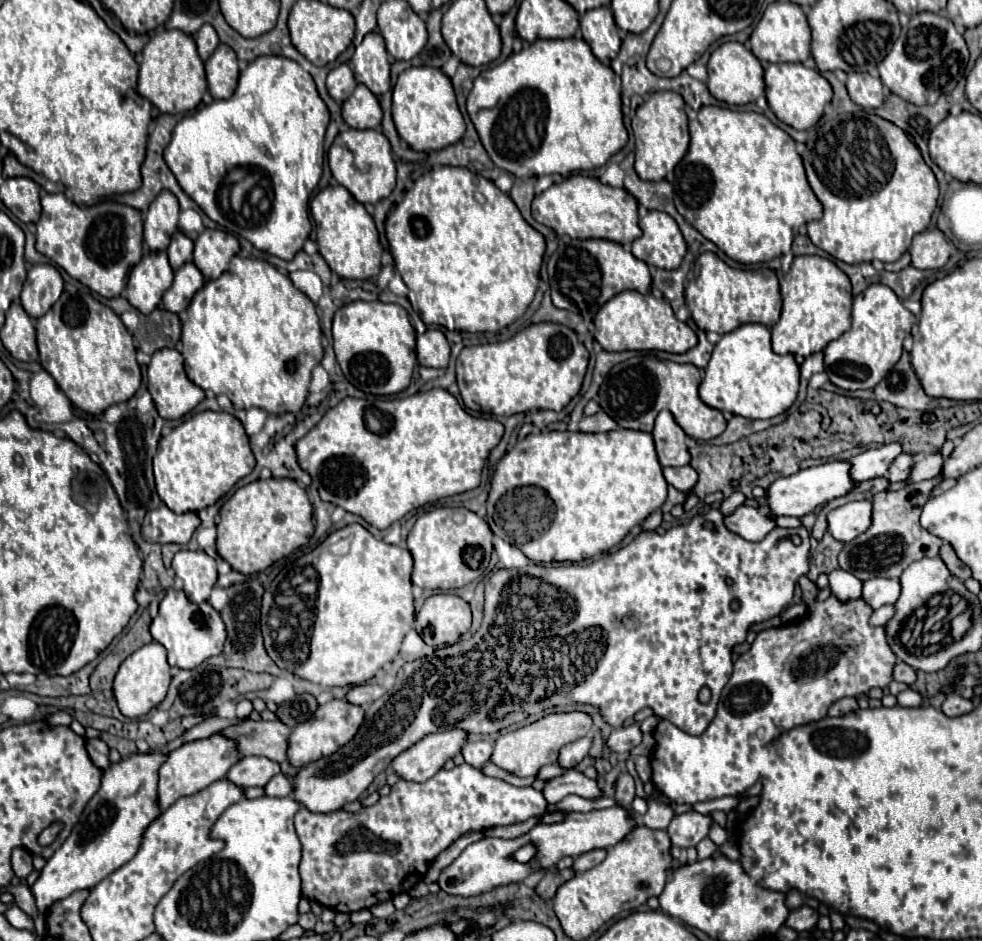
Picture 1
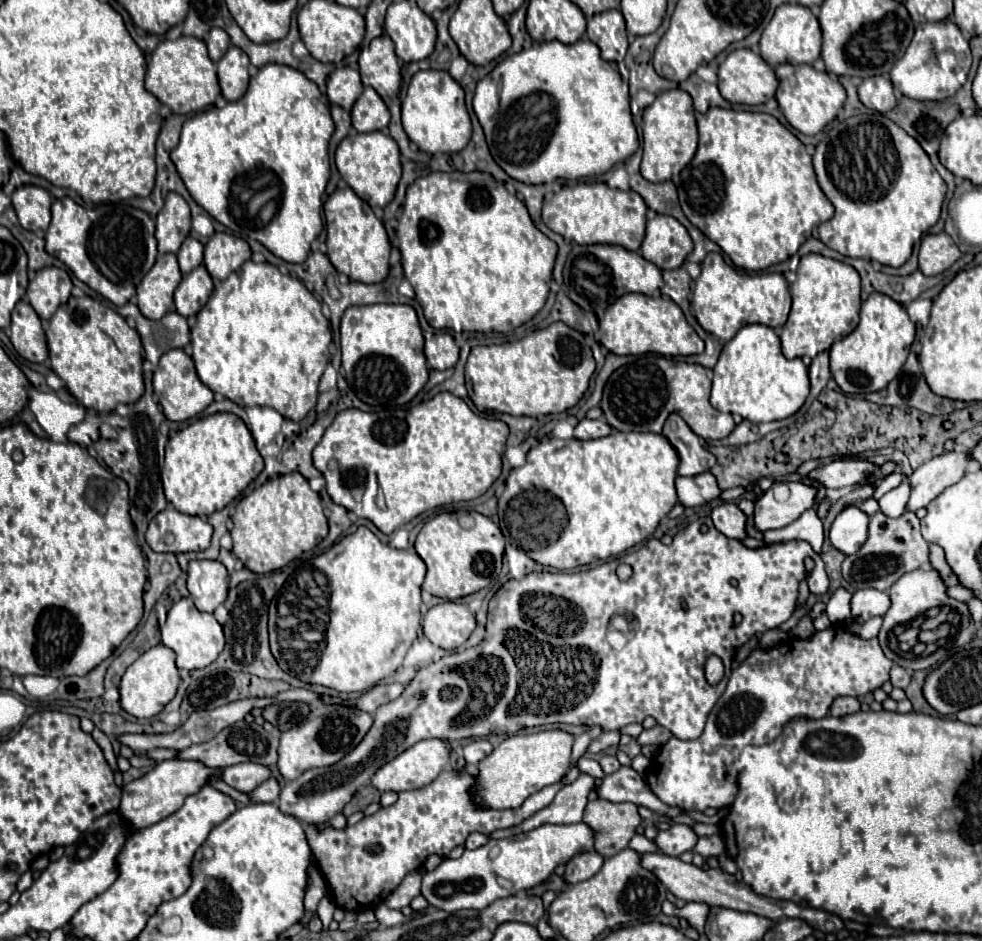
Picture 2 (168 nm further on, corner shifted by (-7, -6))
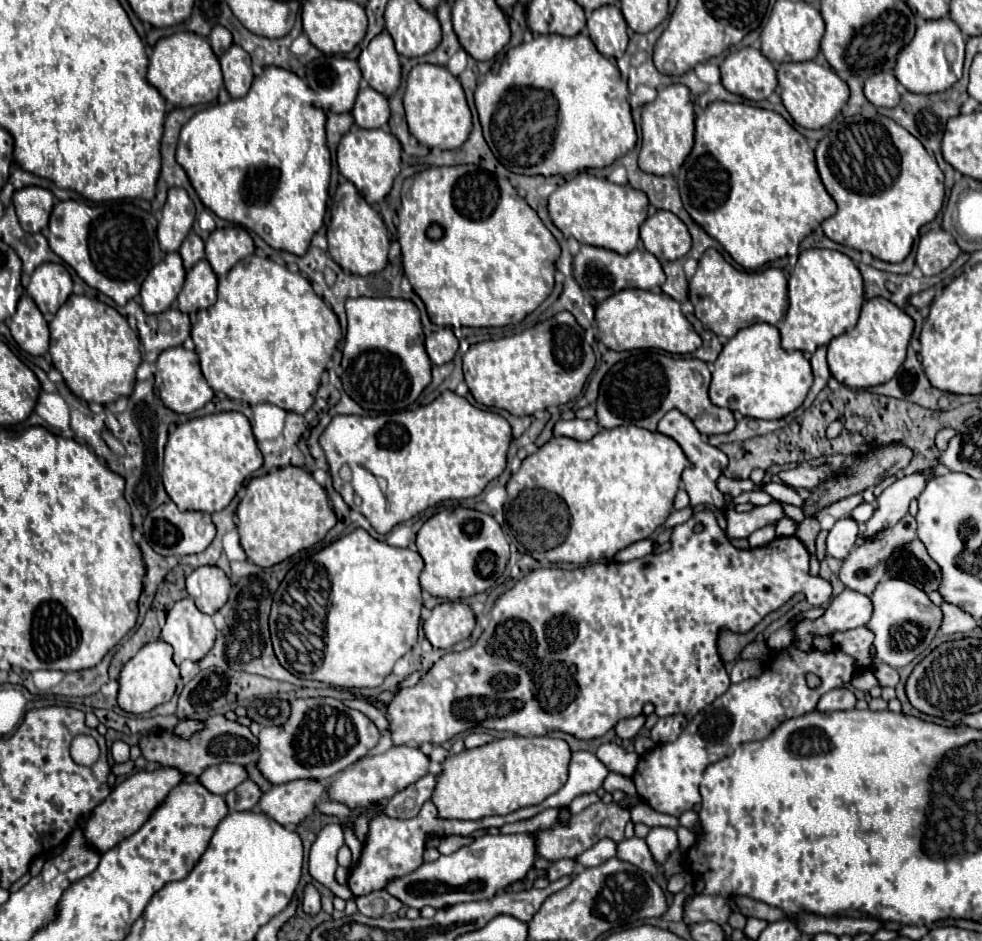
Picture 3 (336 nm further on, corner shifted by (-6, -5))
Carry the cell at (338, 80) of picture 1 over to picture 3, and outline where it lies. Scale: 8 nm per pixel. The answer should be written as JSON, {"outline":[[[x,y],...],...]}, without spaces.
{"outline":[[[320,57],[308,65],[306,83],[316,91],[316,107],[334,113],[352,109],[360,89],[360,67],[344,57]]]}

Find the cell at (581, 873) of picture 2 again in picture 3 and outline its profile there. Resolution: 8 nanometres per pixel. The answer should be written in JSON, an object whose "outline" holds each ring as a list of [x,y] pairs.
{"outline":[[[560,859],[560,861],[554,861],[552,867],[548,867],[546,871],[548,871],[548,879],[550,879],[550,881],[558,881],[560,877],[574,875],[574,871],[576,871],[576,861],[574,861],[574,859]]]}

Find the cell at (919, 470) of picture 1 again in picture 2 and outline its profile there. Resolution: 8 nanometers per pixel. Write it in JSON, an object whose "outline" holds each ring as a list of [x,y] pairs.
{"outline":[[[907,478],[893,488],[891,492],[887,492],[881,500],[879,500],[879,510],[889,516],[889,518],[897,518],[905,512],[905,502],[909,500],[909,482]]]}

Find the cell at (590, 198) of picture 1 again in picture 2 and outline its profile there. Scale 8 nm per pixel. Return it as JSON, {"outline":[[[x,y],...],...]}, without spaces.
{"outline":[[[579,181],[575,185],[564,185],[561,191],[543,206],[543,222],[547,224],[547,228],[561,234],[565,240],[573,240],[577,244],[617,244],[627,250],[639,250],[645,236],[645,214],[647,206],[637,192],[611,190],[607,184],[597,181]]]}

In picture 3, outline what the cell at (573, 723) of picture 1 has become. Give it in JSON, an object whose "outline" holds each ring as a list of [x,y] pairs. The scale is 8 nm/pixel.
{"outline":[[[504,737],[504,739],[496,739],[496,741],[488,743],[488,745],[482,745],[482,747],[476,747],[476,749],[464,749],[462,753],[448,757],[442,763],[442,775],[436,781],[436,787],[434,787],[434,793],[432,793],[432,801],[438,807],[438,815],[442,819],[480,819],[480,817],[488,817],[488,815],[508,815],[508,813],[512,813],[516,809],[538,805],[548,795],[556,793],[564,785],[564,781],[566,781],[568,763],[570,763],[570,747],[568,747],[568,743],[564,739],[554,739],[554,737]]]}

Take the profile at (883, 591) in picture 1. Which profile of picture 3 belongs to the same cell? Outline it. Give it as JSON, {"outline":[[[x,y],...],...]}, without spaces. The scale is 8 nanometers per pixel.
{"outline":[[[844,589],[830,601],[826,613],[816,619],[804,619],[796,625],[796,645],[804,651],[812,649],[814,635],[832,635],[834,631],[844,631],[852,627],[866,625],[872,617],[872,599],[868,595]]]}

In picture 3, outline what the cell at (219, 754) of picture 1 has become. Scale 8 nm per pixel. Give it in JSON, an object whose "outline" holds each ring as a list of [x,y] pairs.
{"outline":[[[158,767],[154,771],[138,771],[138,773],[130,775],[110,793],[110,797],[102,805],[98,805],[94,809],[92,817],[86,823],[84,837],[100,853],[112,849],[124,837],[130,837],[132,833],[136,833],[136,829],[140,829],[140,825],[144,825],[144,821],[148,821],[148,817],[154,813],[154,809],[158,809],[166,801],[168,793],[178,783],[182,783],[182,779],[184,779],[184,773],[180,773],[180,769],[164,769],[164,767]]]}

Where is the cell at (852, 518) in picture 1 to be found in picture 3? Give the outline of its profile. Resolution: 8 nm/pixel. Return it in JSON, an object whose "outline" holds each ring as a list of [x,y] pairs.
{"outline":[[[852,517],[838,519],[826,539],[828,555],[836,559],[846,559],[856,545],[856,537],[858,537],[858,523]]]}

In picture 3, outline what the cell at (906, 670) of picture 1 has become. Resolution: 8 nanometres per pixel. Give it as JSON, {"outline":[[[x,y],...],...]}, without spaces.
{"outline":[[[884,663],[874,665],[874,675],[876,675],[876,679],[880,681],[882,687],[896,687],[898,681],[900,681],[898,671],[894,667],[890,667],[890,665],[884,665]]]}

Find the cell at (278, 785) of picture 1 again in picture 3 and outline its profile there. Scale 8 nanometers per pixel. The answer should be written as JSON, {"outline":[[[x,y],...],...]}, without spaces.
{"outline":[[[246,779],[236,789],[232,789],[224,799],[232,811],[250,811],[256,809],[260,797],[262,797],[262,789],[254,781]]]}

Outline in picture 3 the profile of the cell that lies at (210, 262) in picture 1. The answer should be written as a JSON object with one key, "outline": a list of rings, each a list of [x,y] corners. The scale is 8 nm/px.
{"outline":[[[244,227],[216,229],[206,239],[206,259],[218,277],[224,277],[236,263],[252,253],[254,243]]]}

